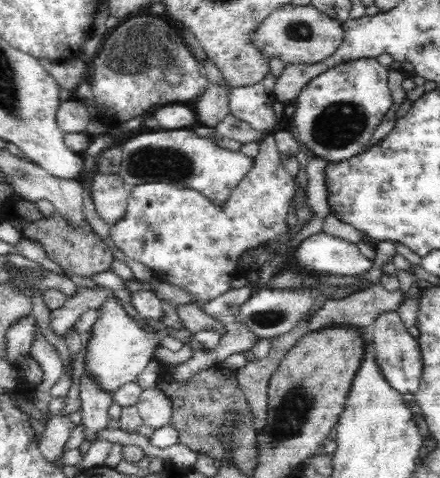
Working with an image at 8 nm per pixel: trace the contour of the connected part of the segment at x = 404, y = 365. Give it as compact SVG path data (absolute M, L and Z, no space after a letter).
M388 310L388 312L378 314L370 329L370 335L375 347L375 362L381 368L383 377L401 395L406 393L415 395L418 392L422 374L420 347L418 347L417 340L408 334L398 313L394 310Z

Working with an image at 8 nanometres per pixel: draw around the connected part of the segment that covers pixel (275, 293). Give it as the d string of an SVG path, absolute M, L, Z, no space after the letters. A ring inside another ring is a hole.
M288 289L261 290L255 296L248 297L238 306L234 321L244 325L245 330L257 338L271 340L288 333L292 326L297 326L314 304L314 298L308 292L288 292Z

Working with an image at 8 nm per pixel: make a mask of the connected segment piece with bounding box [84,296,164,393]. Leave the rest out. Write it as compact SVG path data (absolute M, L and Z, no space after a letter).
M110 298L102 306L102 314L95 320L92 326L92 338L86 352L86 368L90 374L94 374L94 380L105 392L116 392L123 384L137 380L138 375L155 359L154 353L162 347L164 334L146 333L141 326L128 316L122 306L116 301L118 298Z

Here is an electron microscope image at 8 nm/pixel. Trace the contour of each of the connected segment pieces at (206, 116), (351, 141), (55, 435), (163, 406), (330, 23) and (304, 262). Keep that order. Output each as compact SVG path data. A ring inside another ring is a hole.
M208 84L196 104L195 119L208 128L216 127L229 116L229 92L226 87Z
M362 58L338 64L312 78L299 92L295 100L295 114L292 116L292 127L298 130L298 142L320 159L328 162L348 160L362 152L378 127L383 123L390 106L394 104L388 87L389 68L382 66L376 58Z
M69 414L51 415L45 424L45 431L39 438L39 449L46 461L52 461L62 453L64 444L69 439L70 433L76 424Z
M157 383L152 387L143 389L136 405L144 425L159 429L171 424L173 404L163 393L163 390L157 386Z
M292 3L274 9L250 34L250 43L267 60L276 58L285 66L312 66L320 64L338 50L344 36L343 23L318 10L315 6L293 5Z
M318 232L303 240L291 255L293 262L301 268L313 272L335 274L340 276L354 276L364 274L370 270L370 260L360 253L357 245L346 242L337 236L330 236L325 232Z

